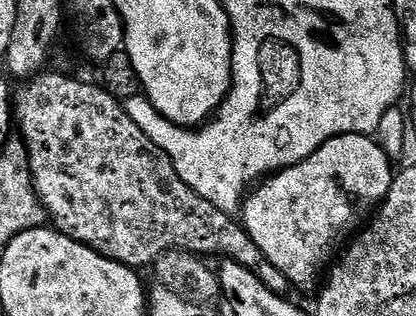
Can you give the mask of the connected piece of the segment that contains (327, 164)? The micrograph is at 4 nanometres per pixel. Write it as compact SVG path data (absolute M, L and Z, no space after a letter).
M341 134L325 142L316 153L302 162L289 166L286 170L279 170L277 174L255 185L240 211L240 221L252 240L256 240L256 248L260 248L260 252L264 252L264 256L268 256L268 260L272 260L272 264L276 264L276 268L280 268L280 272L288 276L291 287L310 286L318 277L321 279L324 271L331 265L335 257L334 249L342 234L348 233L357 224L358 218L377 211L381 206L392 188L395 173L389 156L373 137Z

